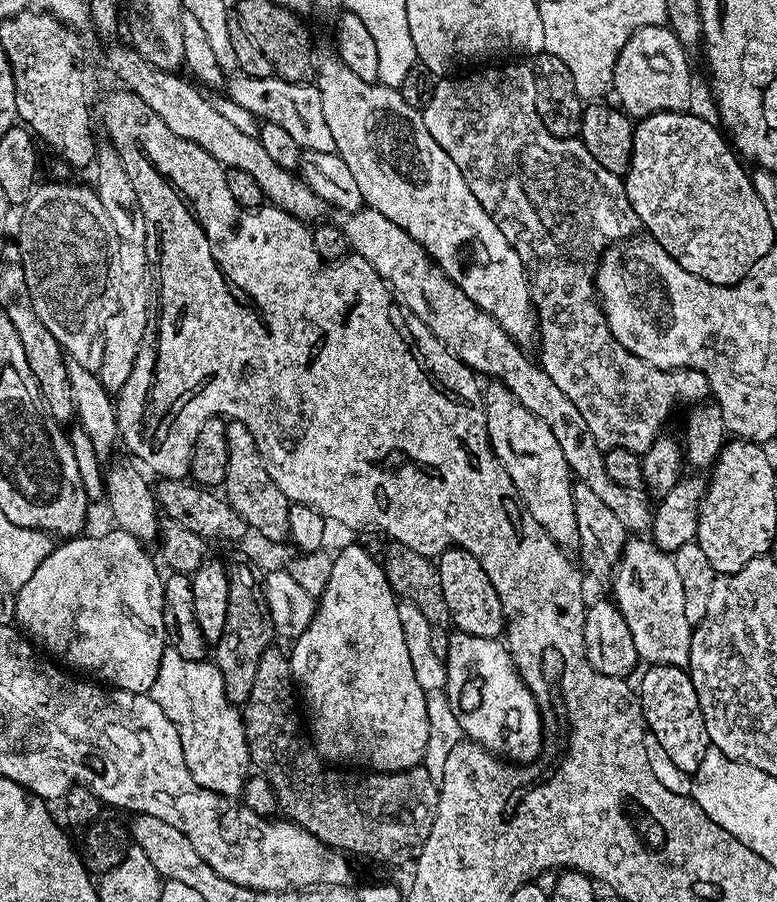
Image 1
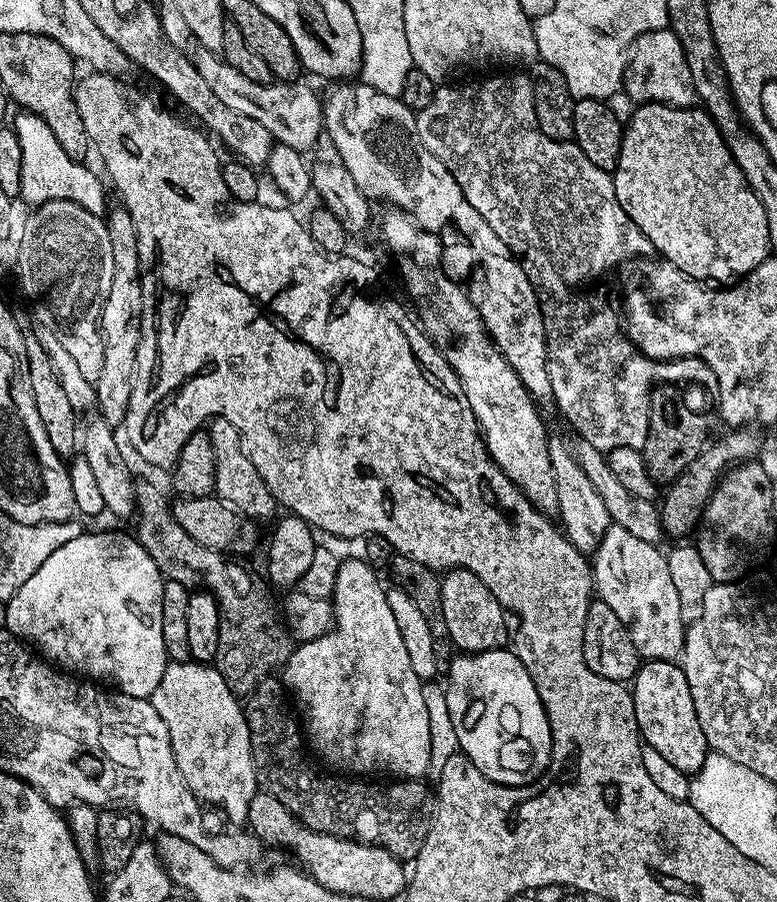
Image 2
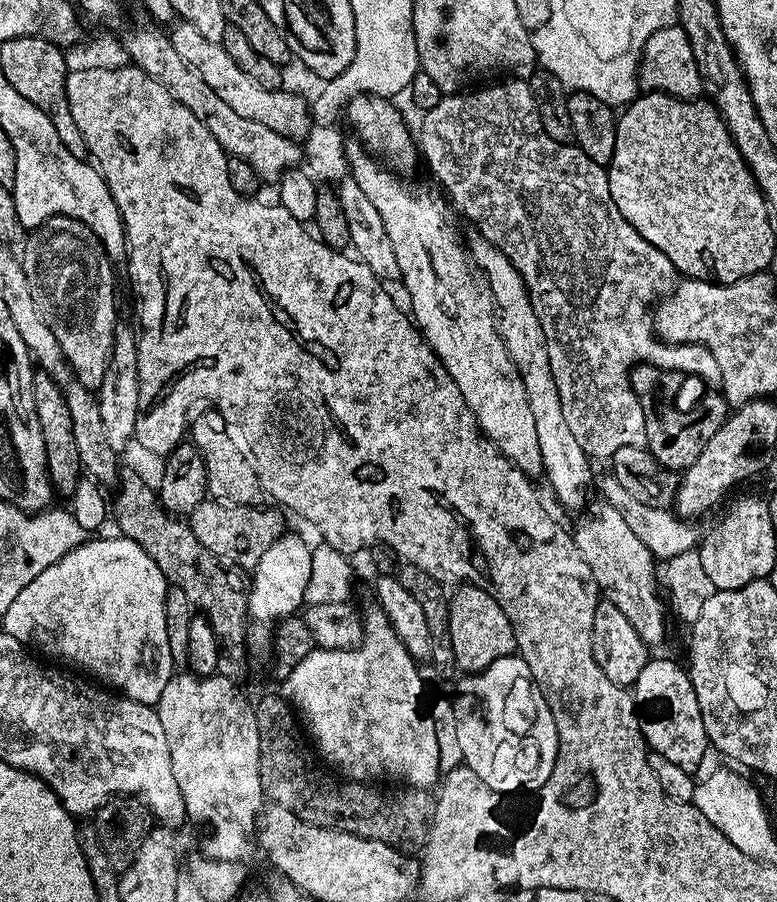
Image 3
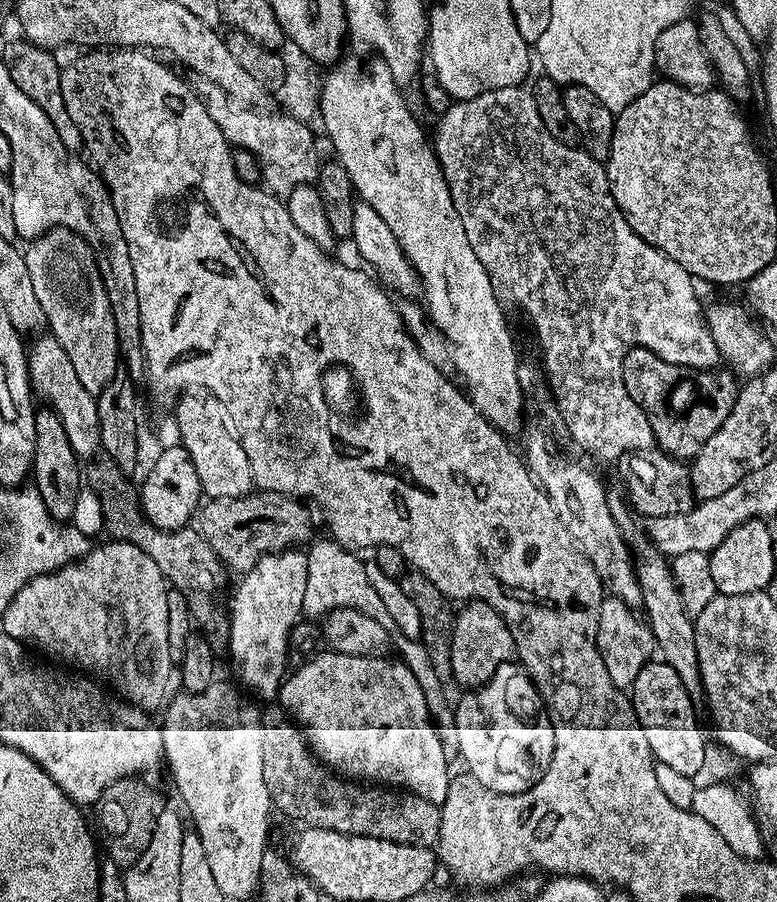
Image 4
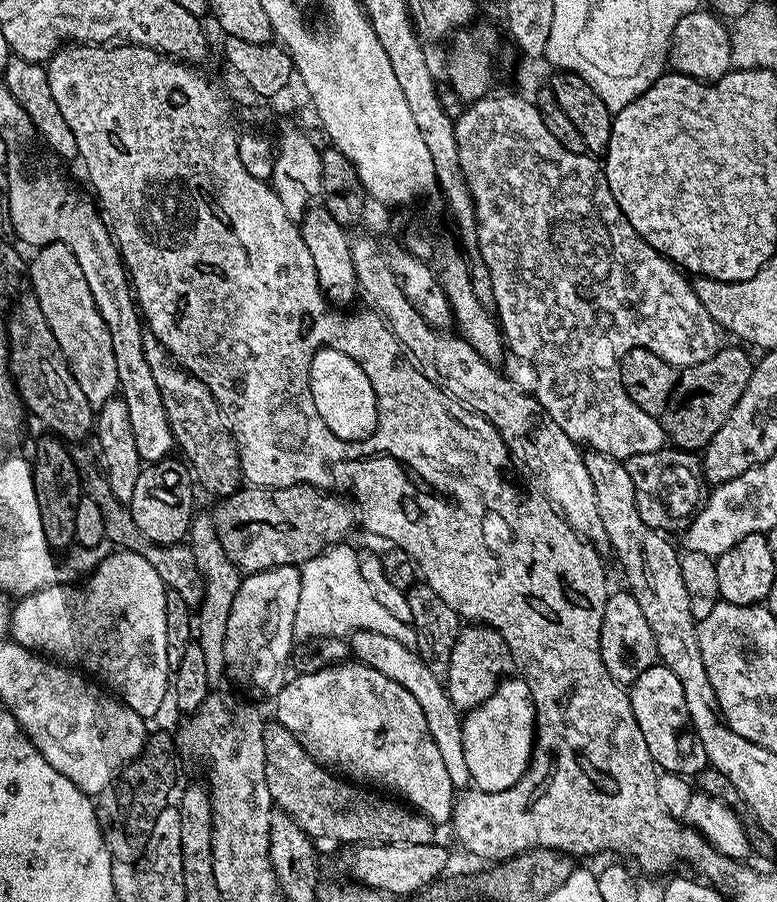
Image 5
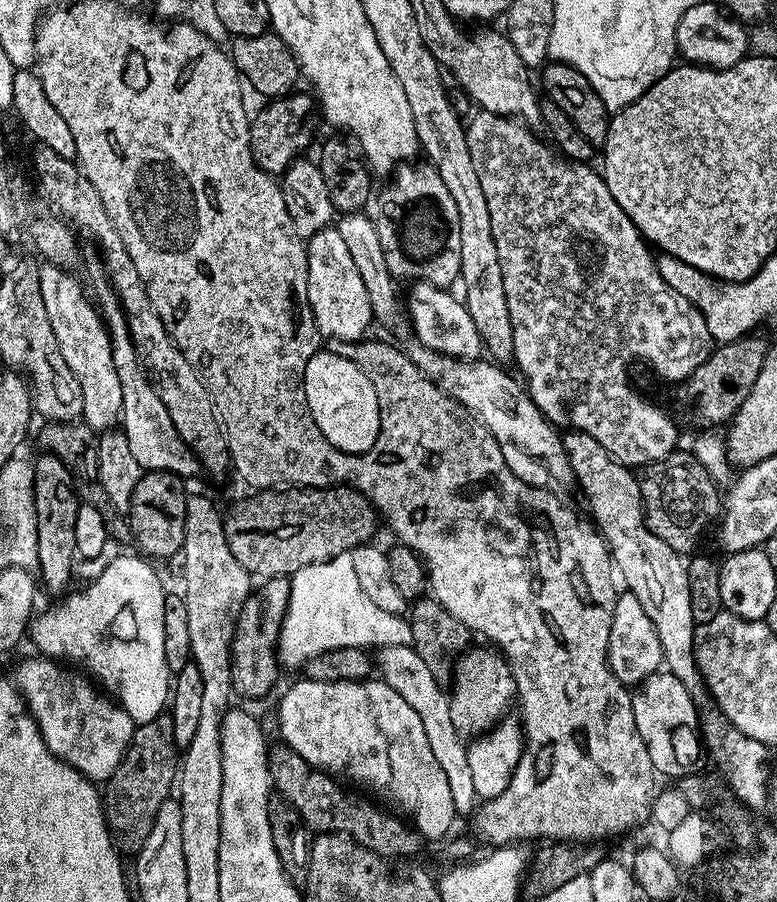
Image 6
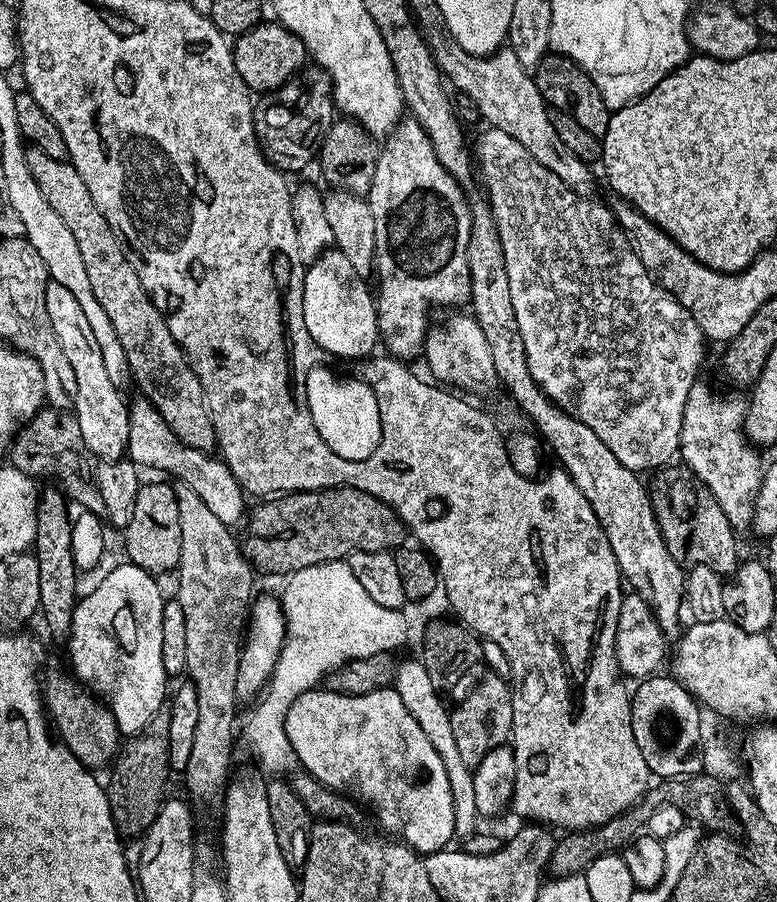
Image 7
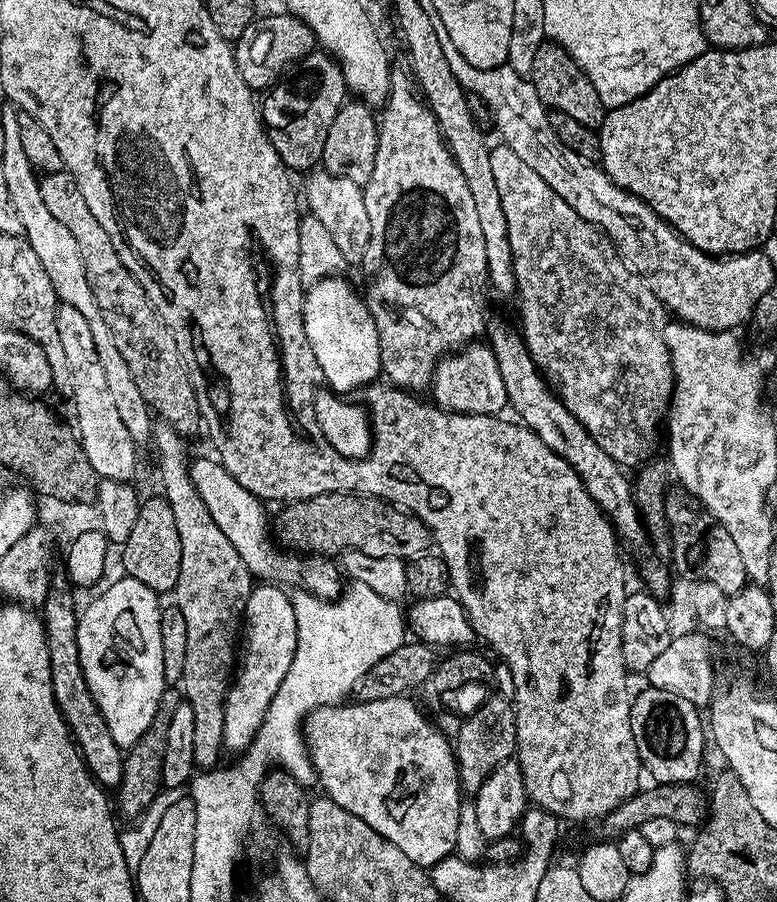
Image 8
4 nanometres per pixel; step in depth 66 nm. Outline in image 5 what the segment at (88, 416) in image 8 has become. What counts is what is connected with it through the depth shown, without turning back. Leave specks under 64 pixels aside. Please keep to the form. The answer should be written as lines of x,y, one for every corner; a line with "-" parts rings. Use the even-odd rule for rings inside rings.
57,242
45,244
35,253
36,257
26,268
27,279
32,279
31,295
35,296
38,306
42,306
42,314
46,314
46,322
50,330
54,330
54,338
58,338
58,346
64,355
64,361
70,366
74,379
78,382
82,394
92,403
93,409
98,410
113,399
118,392
118,370
114,367
114,345
110,342
110,330
106,328
106,322
102,322
102,314
98,312
98,306
94,304
94,294
90,282
86,280
86,274
67,245

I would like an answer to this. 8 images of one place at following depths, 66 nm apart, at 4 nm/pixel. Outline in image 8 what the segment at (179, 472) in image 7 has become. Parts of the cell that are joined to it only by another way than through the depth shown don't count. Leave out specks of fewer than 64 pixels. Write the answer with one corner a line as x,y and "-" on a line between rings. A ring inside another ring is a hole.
200,456
197,460
195,457
189,463
188,473
202,502
206,502
206,510
210,510
210,518
214,518
214,522
222,529
222,534
226,534
230,546
238,550
242,562
253,577
260,582
279,582
284,586
304,580
303,591
312,593
319,600
335,600
342,591
341,569
337,565
336,569
331,559
311,554
301,558
277,547
270,539
270,516
264,513
265,505
254,494
250,494
246,486
238,486
238,482
234,482
234,478
230,478
230,474
220,465
219,459
209,456

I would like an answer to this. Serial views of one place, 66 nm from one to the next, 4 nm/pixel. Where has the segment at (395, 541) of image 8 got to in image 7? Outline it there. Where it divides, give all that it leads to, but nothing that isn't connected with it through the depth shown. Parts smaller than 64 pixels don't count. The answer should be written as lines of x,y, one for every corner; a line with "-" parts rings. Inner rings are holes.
321,488
314,492
289,492
265,499
246,516
242,551
253,569
291,574
306,566
318,566
331,560
343,560
351,552
386,552
405,543
406,529
395,508
357,488

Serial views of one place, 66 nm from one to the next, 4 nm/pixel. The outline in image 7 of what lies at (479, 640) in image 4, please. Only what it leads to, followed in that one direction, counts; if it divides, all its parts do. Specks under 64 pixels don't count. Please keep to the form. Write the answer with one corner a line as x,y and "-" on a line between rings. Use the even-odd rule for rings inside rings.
493,674
485,675
473,686
472,693
457,708
451,709
454,742
462,754
462,762
466,762
466,766
471,769
475,769
476,764
482,762
486,754
490,754
490,750
507,745
512,734
512,689
509,681

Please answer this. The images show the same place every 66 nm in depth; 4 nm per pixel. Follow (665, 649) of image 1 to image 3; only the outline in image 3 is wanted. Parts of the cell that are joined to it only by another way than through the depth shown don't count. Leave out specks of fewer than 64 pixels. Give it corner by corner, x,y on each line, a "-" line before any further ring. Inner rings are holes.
603,503
595,504
590,508
593,520
588,520
580,529
575,529
576,548
590,566
603,599
609,600
614,606
618,606
618,610
622,610
622,614
626,614
630,626
638,630
638,638
642,638
644,644
660,644
668,632
668,620
664,617
666,600
658,583
657,561
650,550
642,546
641,540
632,533
630,526
626,526
626,521
622,514
618,514
618,510

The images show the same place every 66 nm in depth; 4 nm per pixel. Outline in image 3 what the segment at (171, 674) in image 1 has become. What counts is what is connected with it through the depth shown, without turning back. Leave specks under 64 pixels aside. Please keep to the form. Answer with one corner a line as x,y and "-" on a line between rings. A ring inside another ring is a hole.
191,674
173,675
170,682
166,682
166,690
162,690
162,698
154,706
158,718
162,722
162,730
166,730
166,746
170,746
170,762
174,766
174,778
178,778
178,790
182,790
184,805
188,810
188,816
196,819
198,823
208,827
208,841
202,848
203,855
211,860
235,860
247,861
247,856
254,850
254,837
257,835
257,821
260,819
261,808
266,803
266,797
262,788
262,778
259,774
259,738
258,724
255,721
255,707
239,692
237,681
219,674
214,676
193,676

